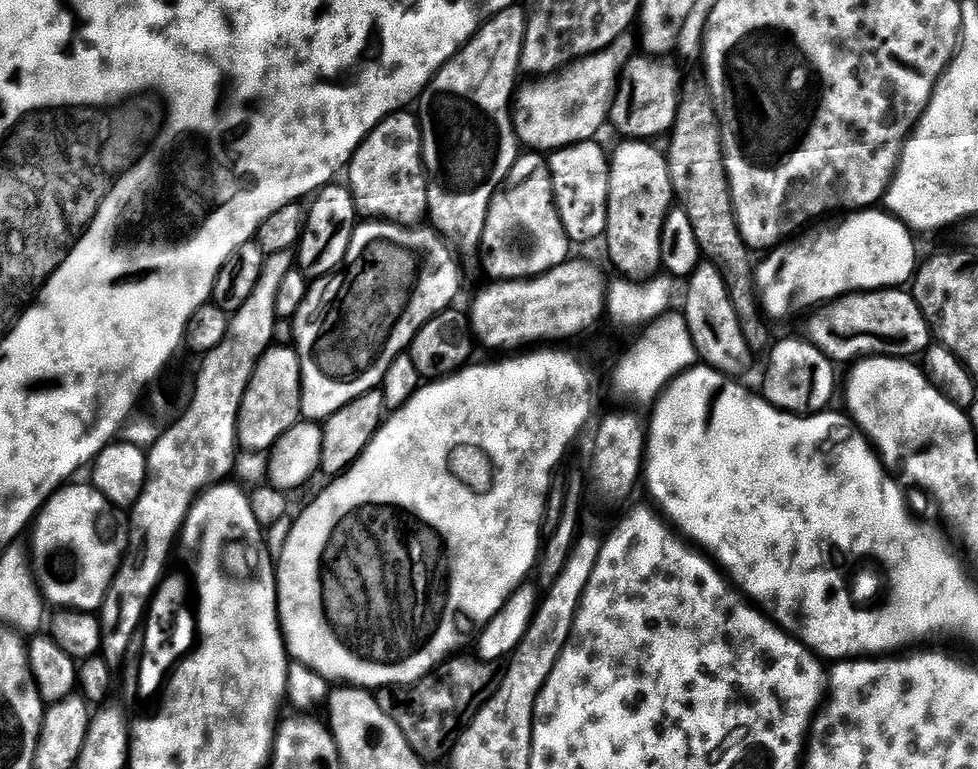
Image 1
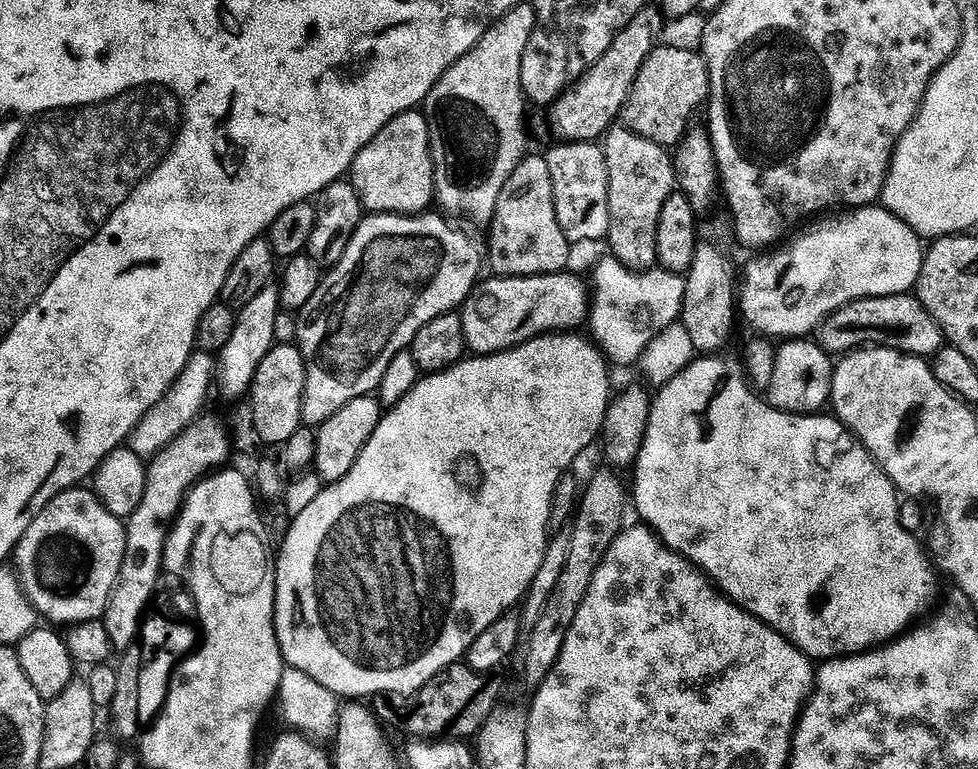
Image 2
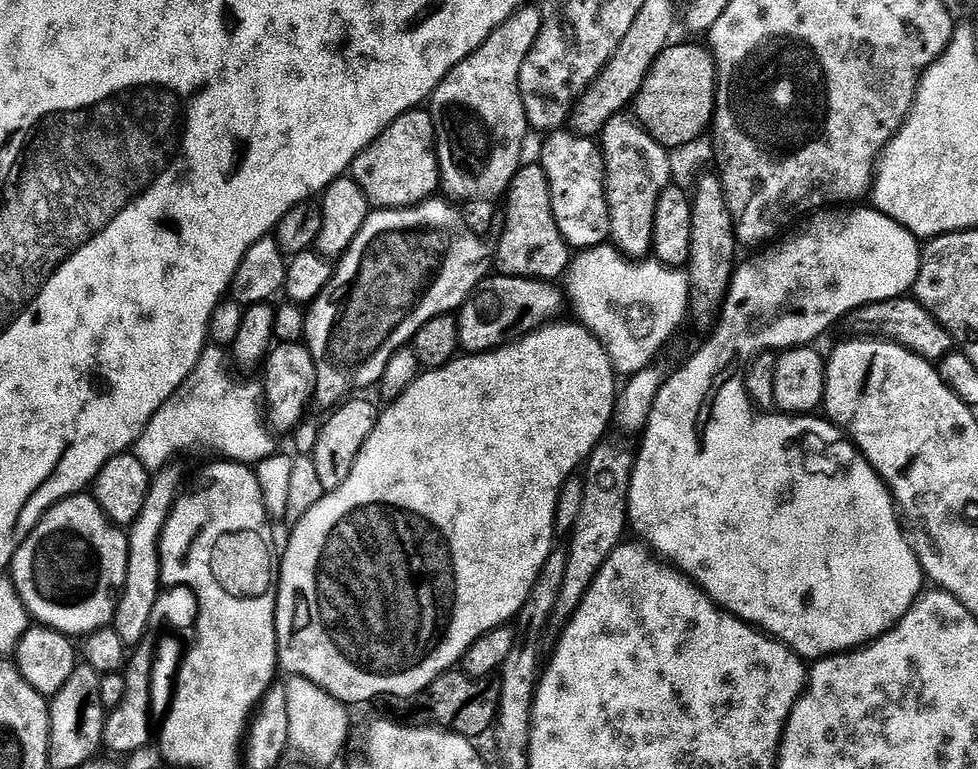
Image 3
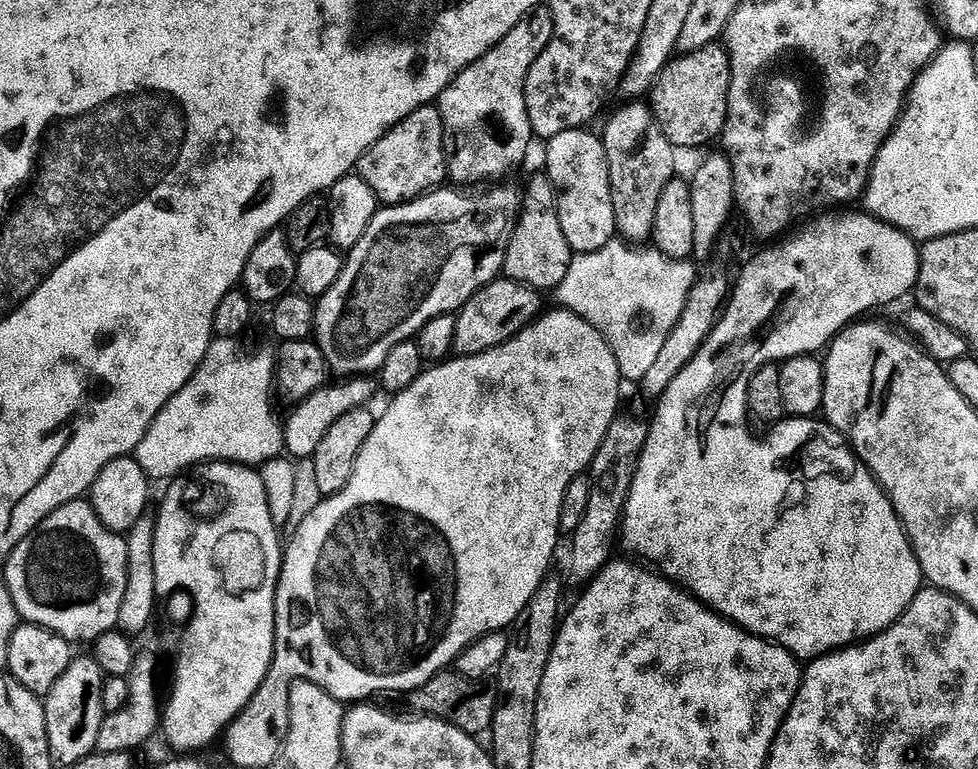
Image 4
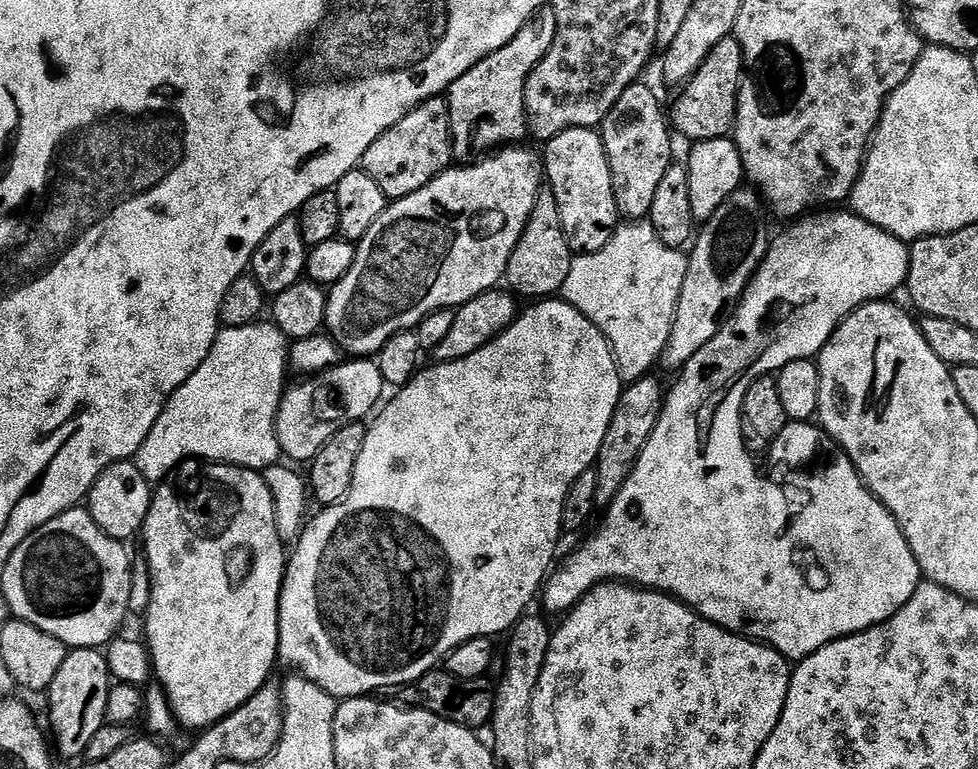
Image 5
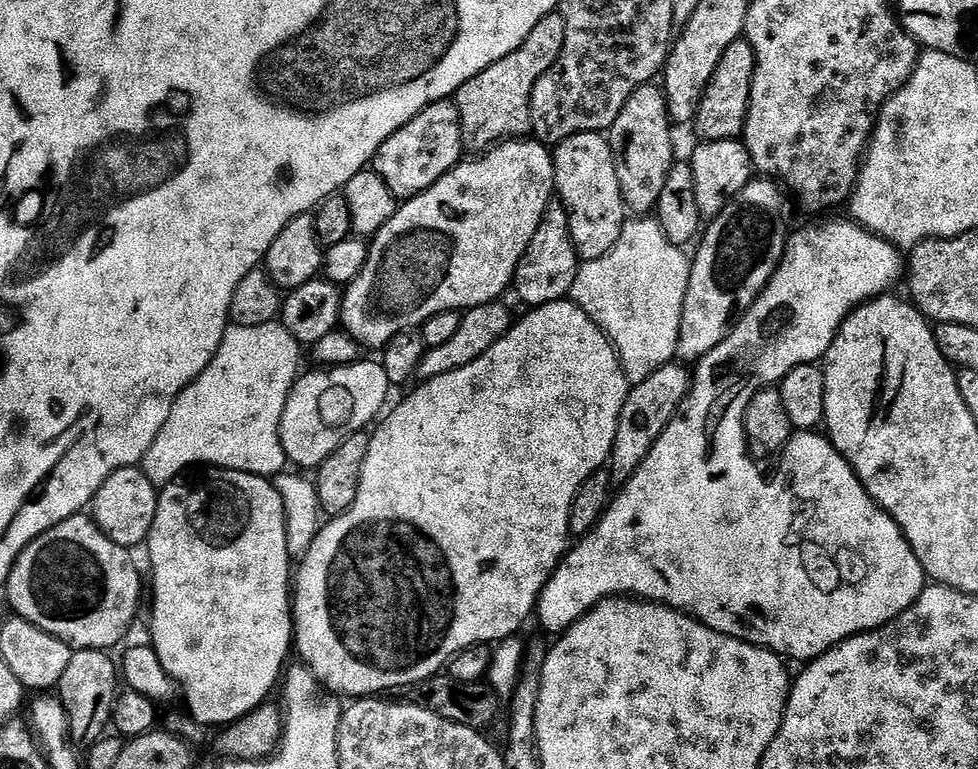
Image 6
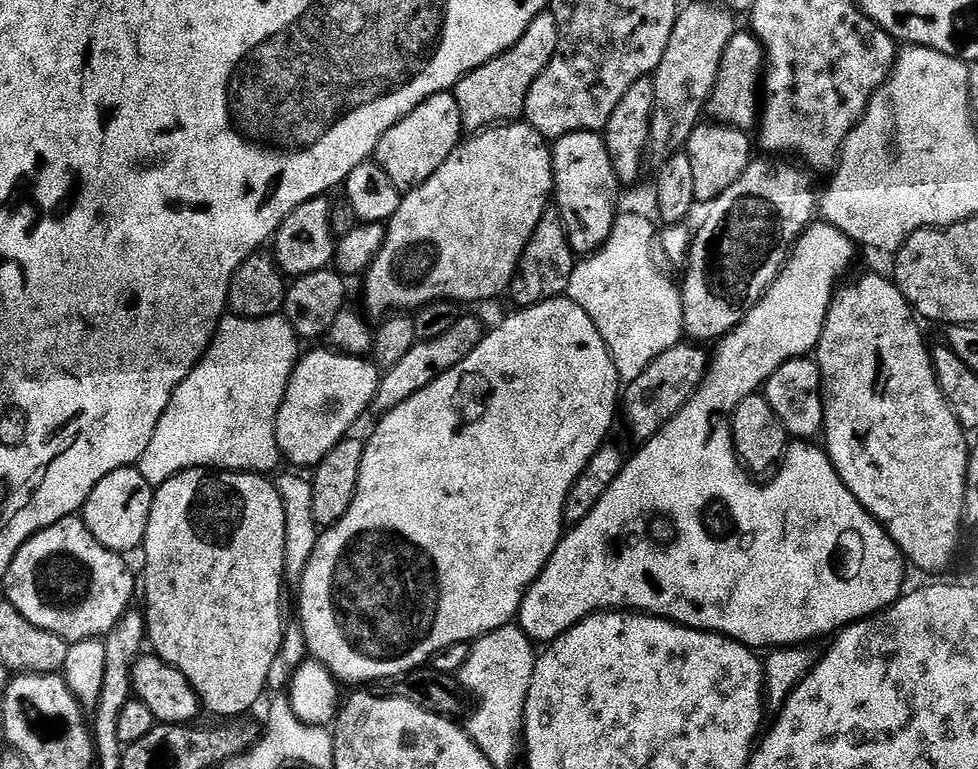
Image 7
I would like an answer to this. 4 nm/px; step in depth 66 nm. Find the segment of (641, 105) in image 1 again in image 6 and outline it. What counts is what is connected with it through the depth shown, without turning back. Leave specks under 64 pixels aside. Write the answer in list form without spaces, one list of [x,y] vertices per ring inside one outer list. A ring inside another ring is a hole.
[[[747,39],[730,42],[706,86],[696,111],[694,127],[701,132],[704,140],[734,140],[743,133],[755,69],[756,55]]]

